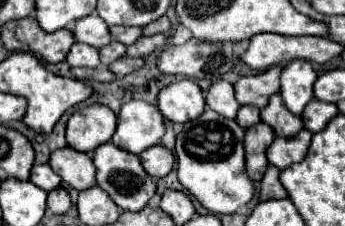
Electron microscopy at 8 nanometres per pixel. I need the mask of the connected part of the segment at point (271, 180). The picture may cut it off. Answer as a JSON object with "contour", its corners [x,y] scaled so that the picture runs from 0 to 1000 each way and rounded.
{"contour":[[[777,730],[765,792],[754,810],[754,881],[777,889],[777,881],[823,881],[823,872],[835,872],[835,854],[812,810],[812,748]]]}

